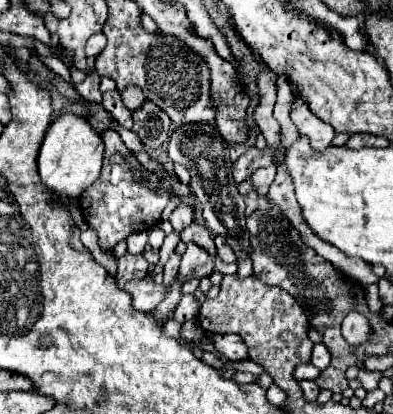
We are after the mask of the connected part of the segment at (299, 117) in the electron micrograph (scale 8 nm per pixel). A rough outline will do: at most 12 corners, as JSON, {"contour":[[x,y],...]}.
{"contour":[[304,99],[292,105],[290,119],[312,149],[326,149],[334,129],[316,115]]}

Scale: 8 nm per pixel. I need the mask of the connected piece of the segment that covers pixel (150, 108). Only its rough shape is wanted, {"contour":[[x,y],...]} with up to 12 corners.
{"contour":[[146,99],[132,113],[148,153],[170,137],[170,117]]}

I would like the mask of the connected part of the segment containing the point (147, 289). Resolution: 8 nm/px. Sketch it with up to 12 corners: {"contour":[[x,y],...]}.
{"contour":[[152,279],[128,281],[122,289],[132,295],[138,311],[154,309],[164,297]]}

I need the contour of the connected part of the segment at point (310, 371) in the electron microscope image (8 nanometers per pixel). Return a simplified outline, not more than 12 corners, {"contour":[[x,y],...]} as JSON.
{"contour":[[300,365],[294,371],[298,381],[316,379],[320,369],[314,365]]}

